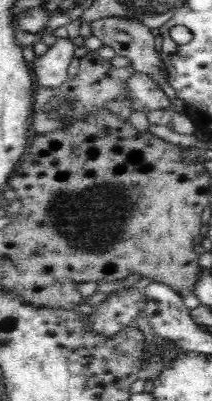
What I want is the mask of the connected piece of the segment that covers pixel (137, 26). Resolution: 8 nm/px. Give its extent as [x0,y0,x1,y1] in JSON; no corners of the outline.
[88,16,168,91]

